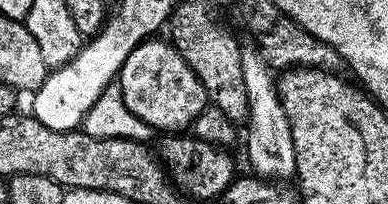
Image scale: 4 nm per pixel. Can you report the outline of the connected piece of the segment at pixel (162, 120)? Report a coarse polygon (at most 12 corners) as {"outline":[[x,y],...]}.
{"outline":[[168,43],[148,77],[148,47],[118,74],[122,99],[154,131],[187,130],[209,108],[206,87]]}

